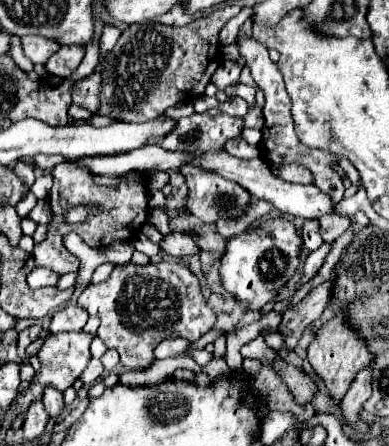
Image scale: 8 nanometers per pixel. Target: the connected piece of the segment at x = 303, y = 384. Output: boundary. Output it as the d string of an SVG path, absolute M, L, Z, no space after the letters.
M277 358L275 360L277 364L277 370L281 370L281 376L283 376L283 382L287 382L291 386L291 392L295 396L295 400L299 404L307 404L311 402L313 398L313 392L315 392L315 384L313 384L313 378L301 370L297 370L295 366L283 362L283 358Z

